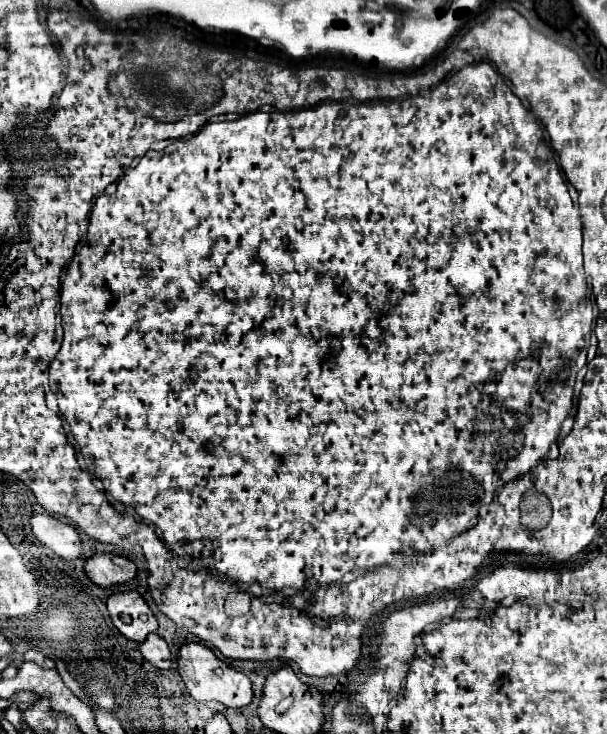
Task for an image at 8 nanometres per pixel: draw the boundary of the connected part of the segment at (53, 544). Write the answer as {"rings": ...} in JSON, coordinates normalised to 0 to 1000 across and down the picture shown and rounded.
{"rings":[[[56,699],[49,704],[49,718],[56,732],[102,762],[125,764],[135,759],[135,737],[119,715],[79,699]]]}

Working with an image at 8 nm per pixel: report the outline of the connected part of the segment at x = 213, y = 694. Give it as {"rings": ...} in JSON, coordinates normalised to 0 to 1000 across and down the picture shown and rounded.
{"rings":[[[306,876],[293,884],[293,917],[310,939],[310,944],[323,952],[323,955],[359,955],[372,963],[382,966],[399,966],[415,955],[415,931],[412,925],[395,917],[386,914],[382,909],[376,909],[369,901],[362,901],[339,879],[333,876]]]}

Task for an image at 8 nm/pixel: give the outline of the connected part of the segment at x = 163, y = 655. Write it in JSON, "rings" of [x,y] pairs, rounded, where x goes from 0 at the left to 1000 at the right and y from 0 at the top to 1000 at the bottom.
{"rings":[[[247,862],[241,868],[241,873],[231,876],[227,887],[237,895],[237,901],[250,903],[260,911],[280,911],[280,906],[283,906],[283,901],[280,901],[283,892],[280,892],[277,876],[267,868],[260,868],[257,862]]]}

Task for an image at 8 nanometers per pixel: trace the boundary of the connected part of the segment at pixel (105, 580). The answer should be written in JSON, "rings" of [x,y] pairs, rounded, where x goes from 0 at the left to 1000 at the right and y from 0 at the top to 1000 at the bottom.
{"rings":[[[158,753],[158,756],[152,756],[148,762],[138,764],[138,778],[155,797],[175,802],[175,800],[185,800],[185,797],[208,794],[208,792],[221,789],[224,770],[217,764],[191,770],[185,764],[185,756]]]}

